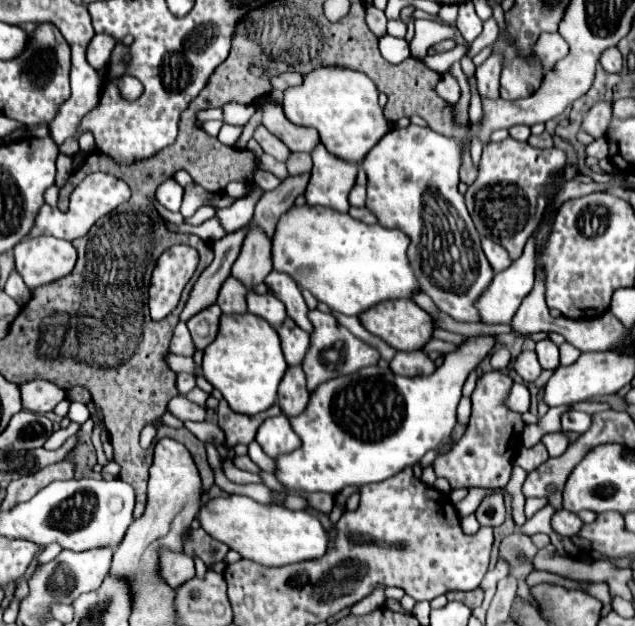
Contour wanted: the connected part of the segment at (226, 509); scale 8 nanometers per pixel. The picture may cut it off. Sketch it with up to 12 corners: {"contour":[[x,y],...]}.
{"contour":[[245,496],[209,498],[197,520],[263,566],[321,558],[309,512]]}

